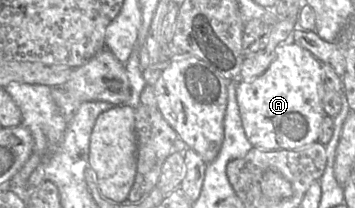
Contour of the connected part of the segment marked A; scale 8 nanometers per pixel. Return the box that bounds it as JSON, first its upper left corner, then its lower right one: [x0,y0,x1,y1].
[236,44,325,150]

